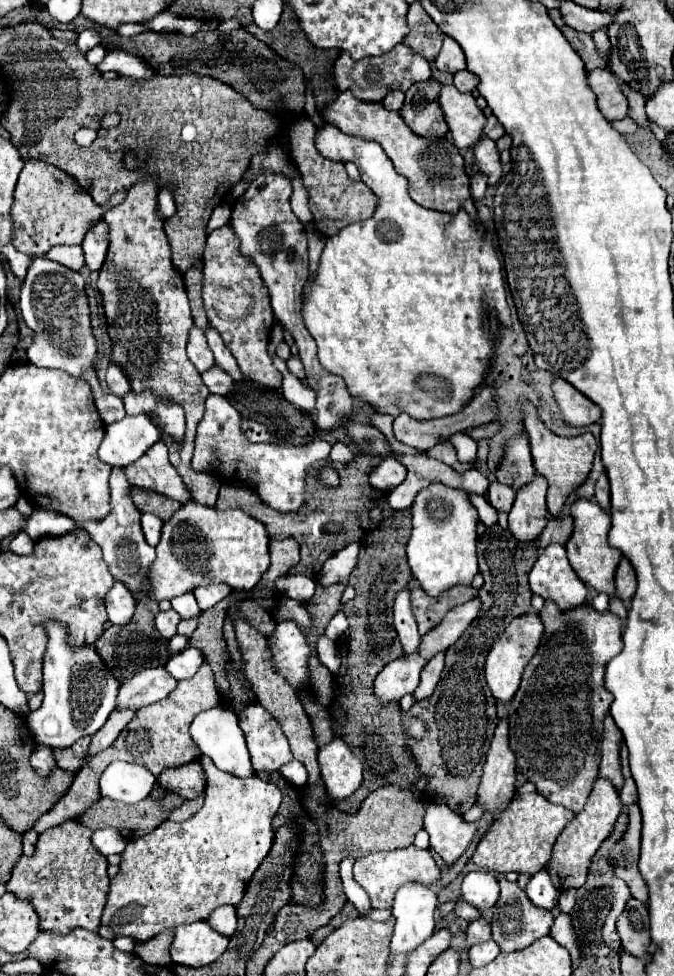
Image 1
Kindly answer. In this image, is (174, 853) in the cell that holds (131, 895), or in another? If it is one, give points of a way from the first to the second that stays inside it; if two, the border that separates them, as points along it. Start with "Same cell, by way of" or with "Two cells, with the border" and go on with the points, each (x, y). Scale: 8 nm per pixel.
Same cell, by way of (134, 888)

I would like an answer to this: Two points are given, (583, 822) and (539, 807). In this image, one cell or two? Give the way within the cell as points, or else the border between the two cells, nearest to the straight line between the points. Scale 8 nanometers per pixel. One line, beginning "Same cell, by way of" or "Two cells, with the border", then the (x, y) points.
Two cells, with the border (545, 869), (545, 864), (550, 860), (552, 847), (558, 835), (574, 819), (575, 814)

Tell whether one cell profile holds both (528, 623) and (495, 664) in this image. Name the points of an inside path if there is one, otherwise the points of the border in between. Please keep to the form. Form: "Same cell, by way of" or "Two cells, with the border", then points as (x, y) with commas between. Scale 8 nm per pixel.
Same cell, by way of (515, 644)

